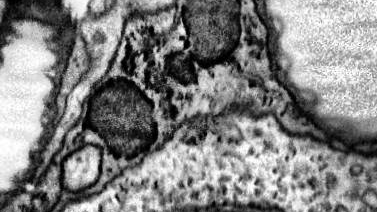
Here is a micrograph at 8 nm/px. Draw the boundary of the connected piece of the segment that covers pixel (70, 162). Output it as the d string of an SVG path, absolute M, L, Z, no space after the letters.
M84 146L62 162L62 186L68 192L90 188L100 176L100 148Z

